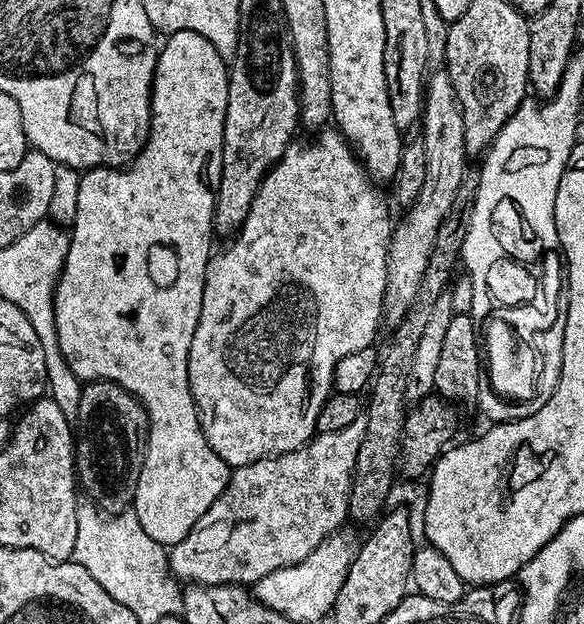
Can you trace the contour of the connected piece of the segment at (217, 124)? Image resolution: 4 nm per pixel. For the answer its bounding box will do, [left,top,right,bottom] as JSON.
[55,31,232,549]

